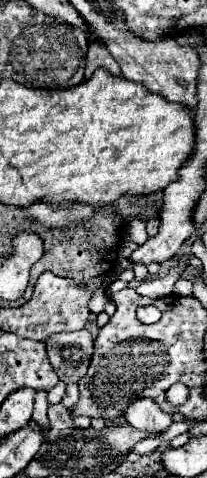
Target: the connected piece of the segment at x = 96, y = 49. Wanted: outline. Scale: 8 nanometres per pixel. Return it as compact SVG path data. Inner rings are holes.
M90 41L88 43L88 53L86 53L86 77L90 77L94 73L94 69L104 67L110 73L120 75L120 67L114 61L114 57L110 55L110 51L106 49L106 45L102 41Z

